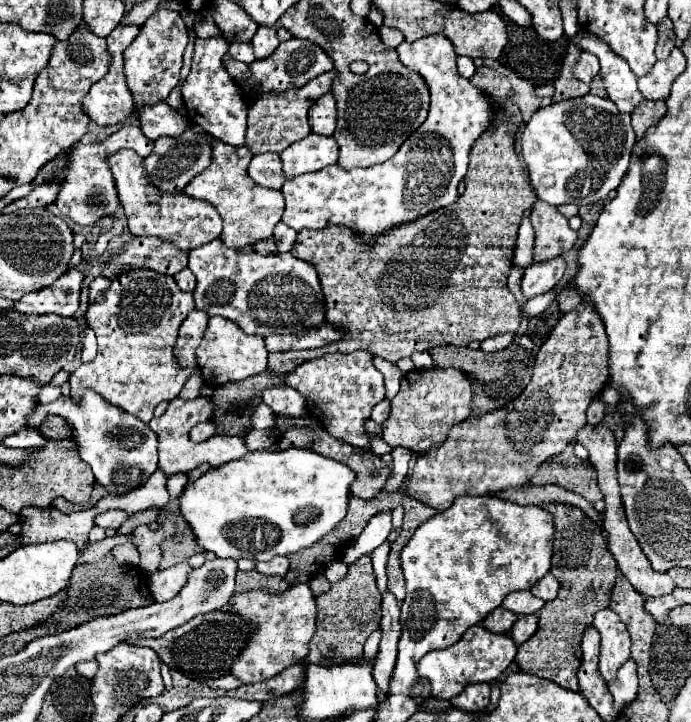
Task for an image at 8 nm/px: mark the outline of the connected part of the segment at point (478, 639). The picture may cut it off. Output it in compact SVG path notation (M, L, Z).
M478 624L478 626L472 626L460 638L460 642L456 642L456 646L428 652L416 664L416 672L430 682L434 698L450 700L452 696L458 696L468 684L496 680L508 668L514 656L516 656L516 646L512 644L512 638L508 634L488 632L482 624Z

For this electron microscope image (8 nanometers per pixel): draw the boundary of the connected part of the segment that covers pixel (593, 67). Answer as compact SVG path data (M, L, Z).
M584 52L584 54L580 56L580 60L576 62L576 66L574 66L574 76L580 78L582 82L590 84L592 78L598 74L598 70L600 70L598 58L596 58L594 54L590 54L590 52Z

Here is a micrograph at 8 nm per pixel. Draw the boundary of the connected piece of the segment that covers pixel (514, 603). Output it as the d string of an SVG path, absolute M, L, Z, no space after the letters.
M510 592L510 596L502 602L502 606L506 610L512 610L516 616L524 616L536 614L544 606L544 600L532 596L530 592Z

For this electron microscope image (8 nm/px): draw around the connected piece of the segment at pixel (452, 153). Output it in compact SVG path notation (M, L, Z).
M432 34L426 38L420 38L416 42L402 42L398 48L398 58L404 66L418 72L430 90L430 110L428 118L420 124L420 128L400 146L400 150L386 160L380 166L372 168L356 168L356 170L344 170L338 164L322 168L314 174L304 174L292 180L286 180L282 186L282 194L286 198L286 208L282 214L282 222L294 230L304 228L324 228L328 224L344 224L362 234L366 242L370 242L376 234L384 232L384 228L404 224L408 220L416 220L432 210L438 210L442 206L450 206L456 202L458 192L456 186L464 178L468 168L468 152L476 138L492 126L492 104L488 98L470 84L470 80L462 78L456 70L456 52L452 42L442 34Z

